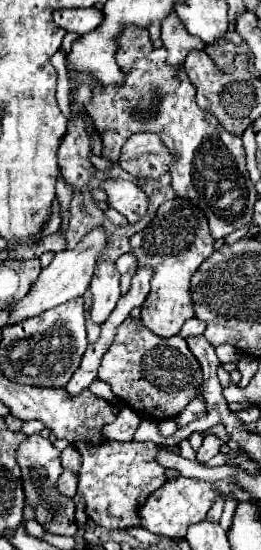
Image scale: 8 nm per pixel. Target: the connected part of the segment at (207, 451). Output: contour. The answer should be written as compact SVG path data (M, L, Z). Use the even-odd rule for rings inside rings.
M205 436L203 440L203 446L197 450L197 462L207 462L211 460L221 448L221 440L215 438L215 436Z

